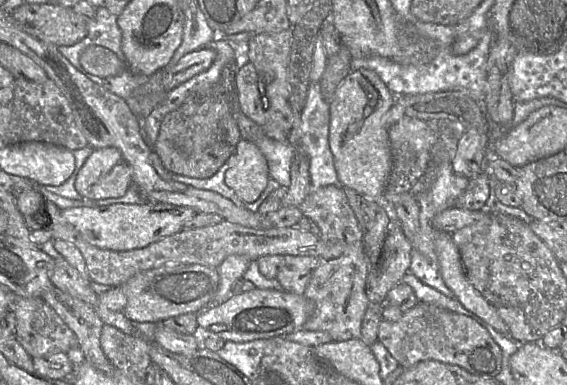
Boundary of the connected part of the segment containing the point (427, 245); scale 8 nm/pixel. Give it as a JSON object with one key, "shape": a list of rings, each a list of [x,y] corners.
{"shape":[[[420,226],[418,235],[412,242],[409,272],[424,284],[436,289],[449,298],[453,298],[453,292],[442,279],[432,237],[433,234],[422,232]]]}

